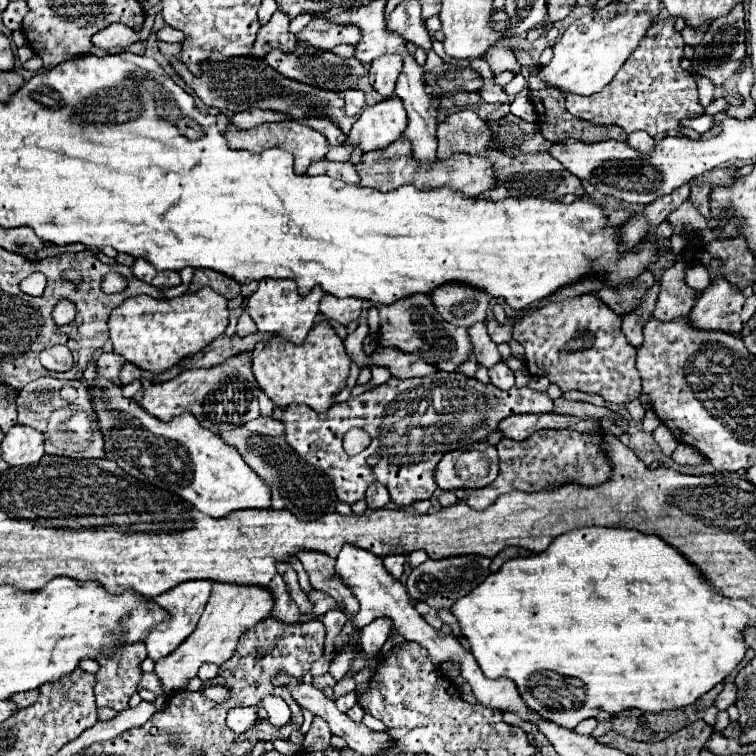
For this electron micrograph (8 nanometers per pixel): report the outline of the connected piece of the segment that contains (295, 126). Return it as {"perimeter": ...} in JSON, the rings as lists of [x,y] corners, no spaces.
{"perimeter":[[[287,121],[287,123],[263,123],[255,129],[237,129],[233,127],[231,123],[227,125],[225,129],[225,139],[229,143],[231,149],[245,149],[249,153],[261,153],[265,149],[271,149],[271,147],[279,147],[279,149],[285,149],[285,151],[291,151],[293,157],[295,157],[295,173],[299,175],[305,175],[307,167],[313,163],[313,161],[319,161],[325,157],[327,149],[329,149],[329,143],[327,139],[323,139],[323,135],[319,135],[315,129],[307,127],[307,125],[301,125],[297,121]]]}

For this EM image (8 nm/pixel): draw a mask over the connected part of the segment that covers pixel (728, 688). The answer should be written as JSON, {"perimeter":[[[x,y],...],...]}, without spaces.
{"perimeter":[[[725,683],[725,689],[721,691],[719,699],[715,701],[715,707],[717,707],[717,709],[721,709],[721,711],[725,711],[729,705],[733,705],[733,703],[735,703],[735,699],[737,699],[735,685],[733,685],[733,683]]]}

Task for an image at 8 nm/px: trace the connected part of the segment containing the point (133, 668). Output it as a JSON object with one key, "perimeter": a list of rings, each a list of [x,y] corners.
{"perimeter":[[[143,643],[119,647],[111,655],[99,655],[99,671],[95,675],[97,707],[111,707],[117,713],[127,707],[129,697],[137,691],[145,657],[147,649]]]}

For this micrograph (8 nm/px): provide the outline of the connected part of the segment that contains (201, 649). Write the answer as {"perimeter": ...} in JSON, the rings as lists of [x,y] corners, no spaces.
{"perimeter":[[[213,583],[209,603],[199,619],[197,629],[181,643],[179,649],[155,663],[155,675],[161,681],[163,693],[173,695],[183,691],[187,681],[197,677],[197,671],[203,663],[223,665],[227,659],[231,659],[241,633],[267,619],[271,607],[271,595],[267,595],[267,591],[259,591],[259,587],[231,587],[229,583]]]}

